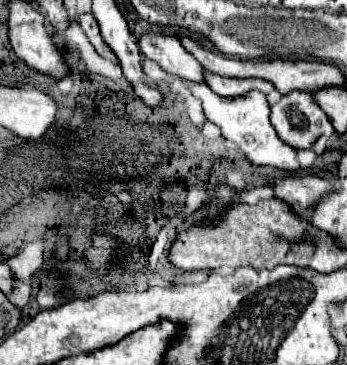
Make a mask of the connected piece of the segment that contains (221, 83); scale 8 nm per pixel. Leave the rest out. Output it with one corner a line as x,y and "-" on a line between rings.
204,73
204,79
206,79
206,85
222,95
222,97
240,97
240,95
246,95
248,91
262,91
266,95
274,93
276,87
270,85
268,81
260,81
260,79
234,79
234,77
220,77
220,75
214,75
214,73

